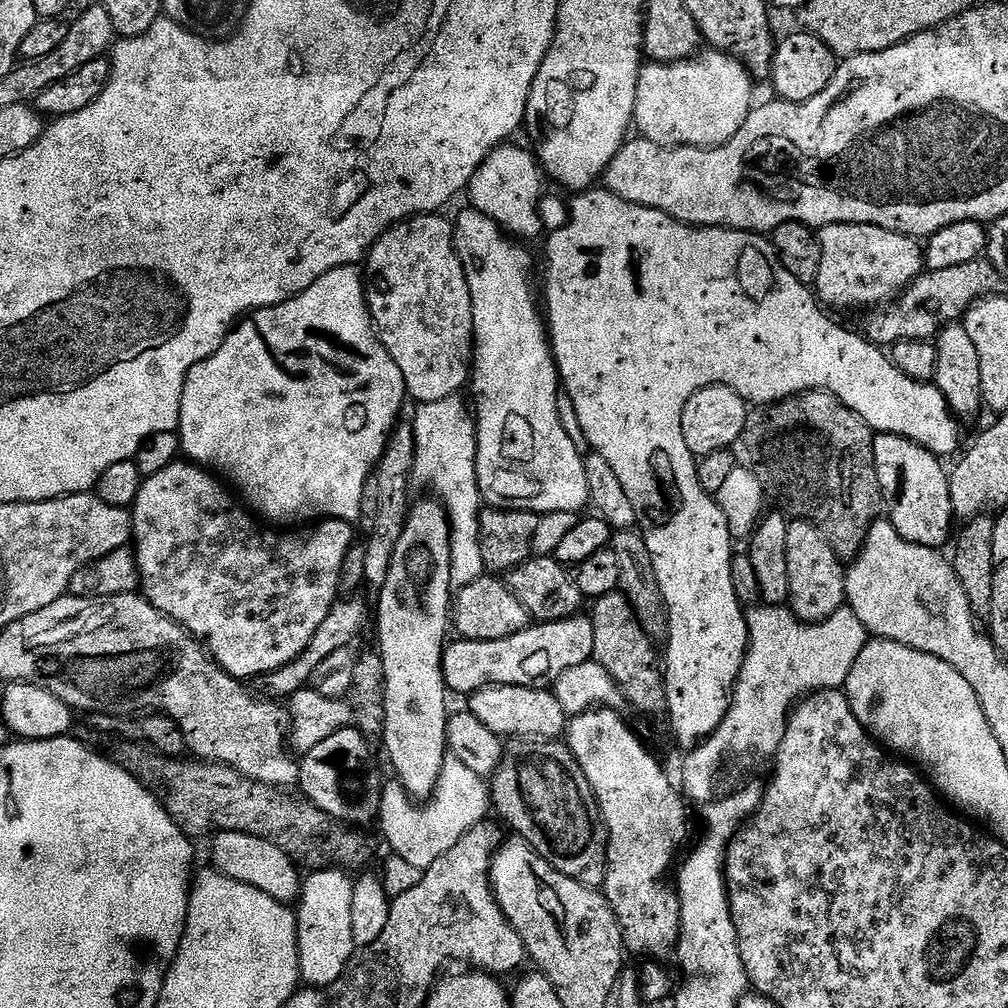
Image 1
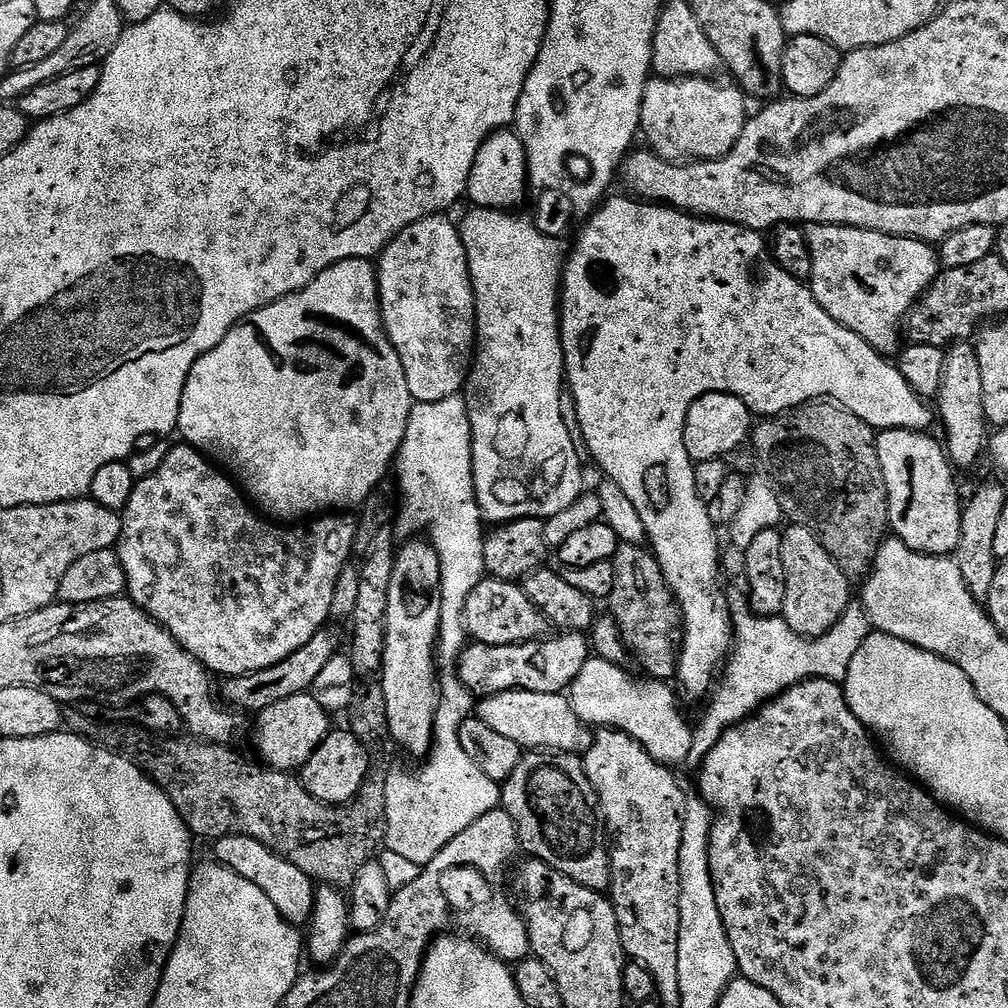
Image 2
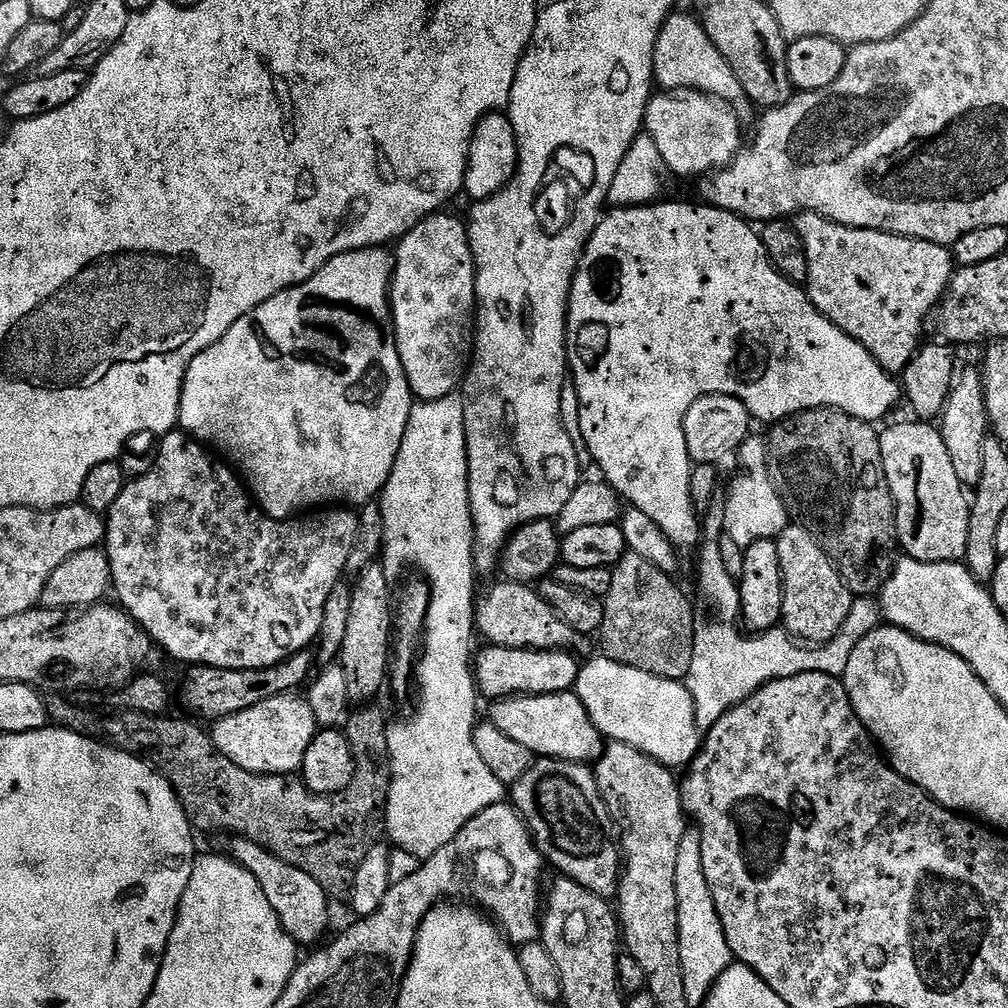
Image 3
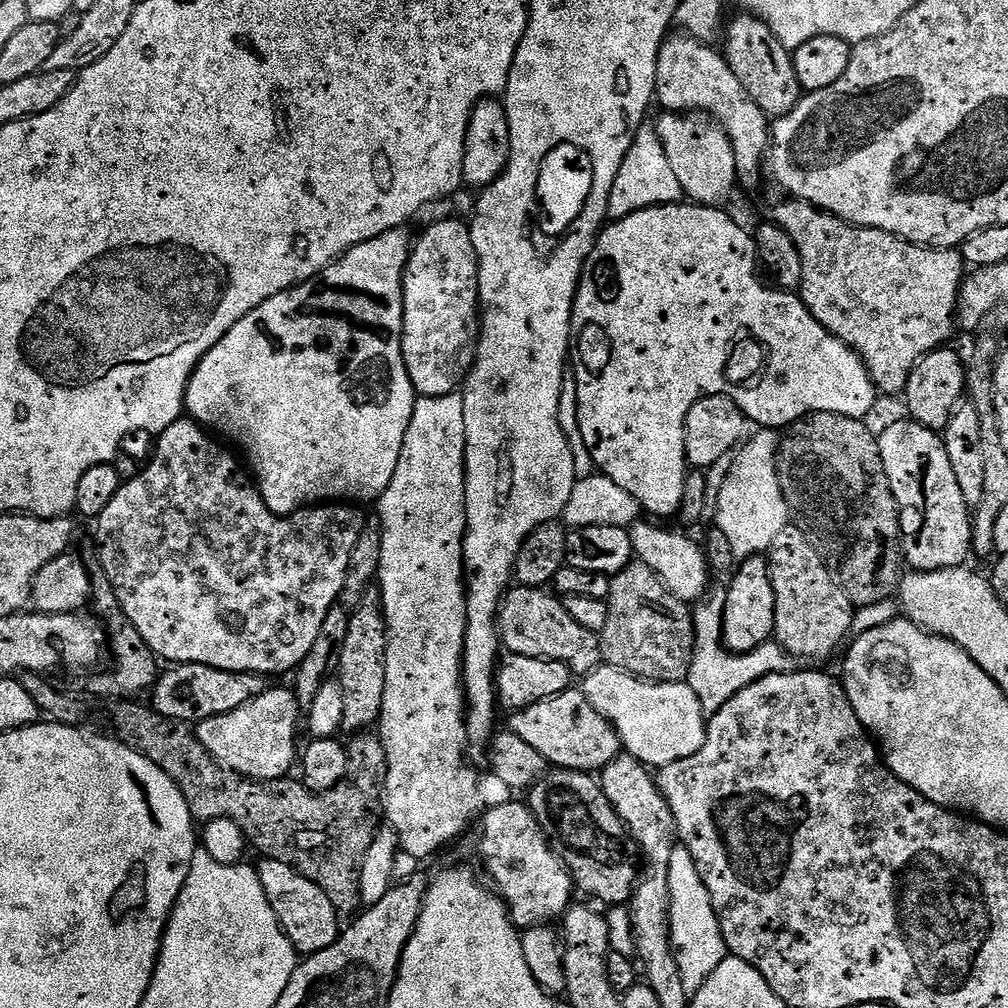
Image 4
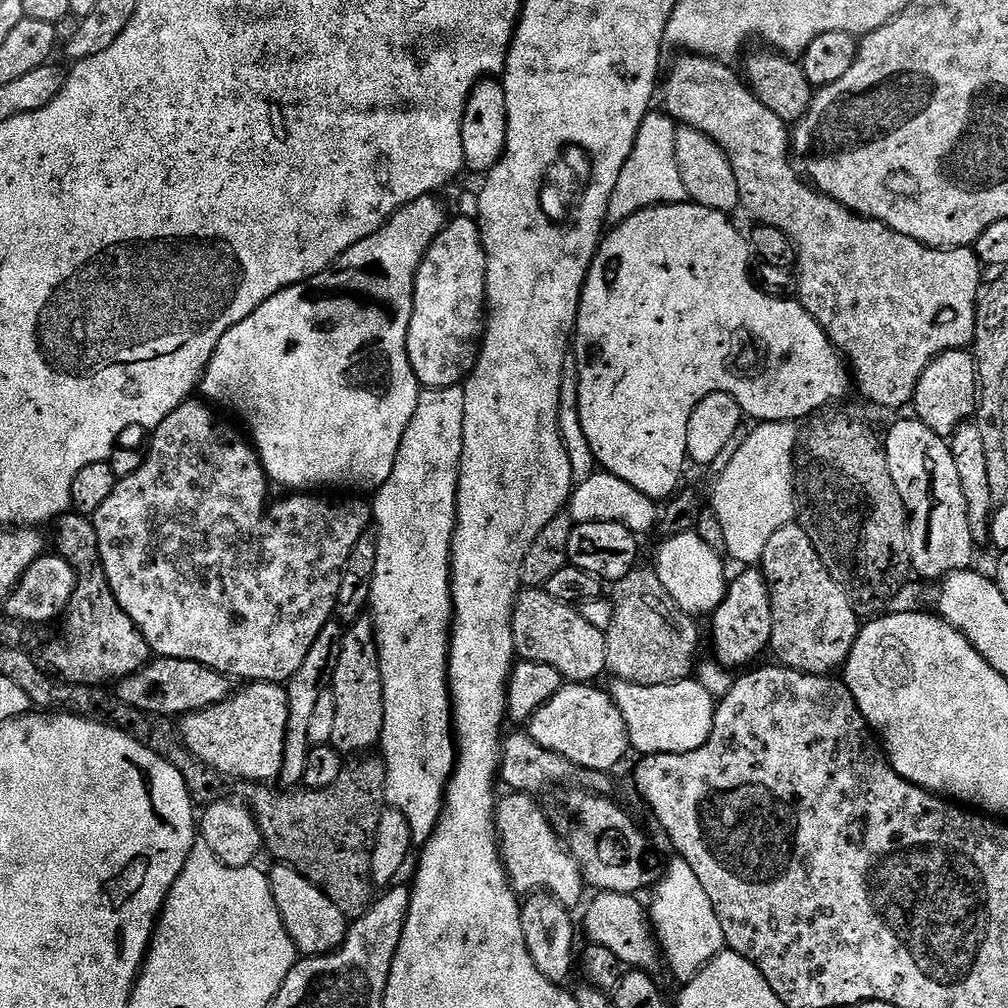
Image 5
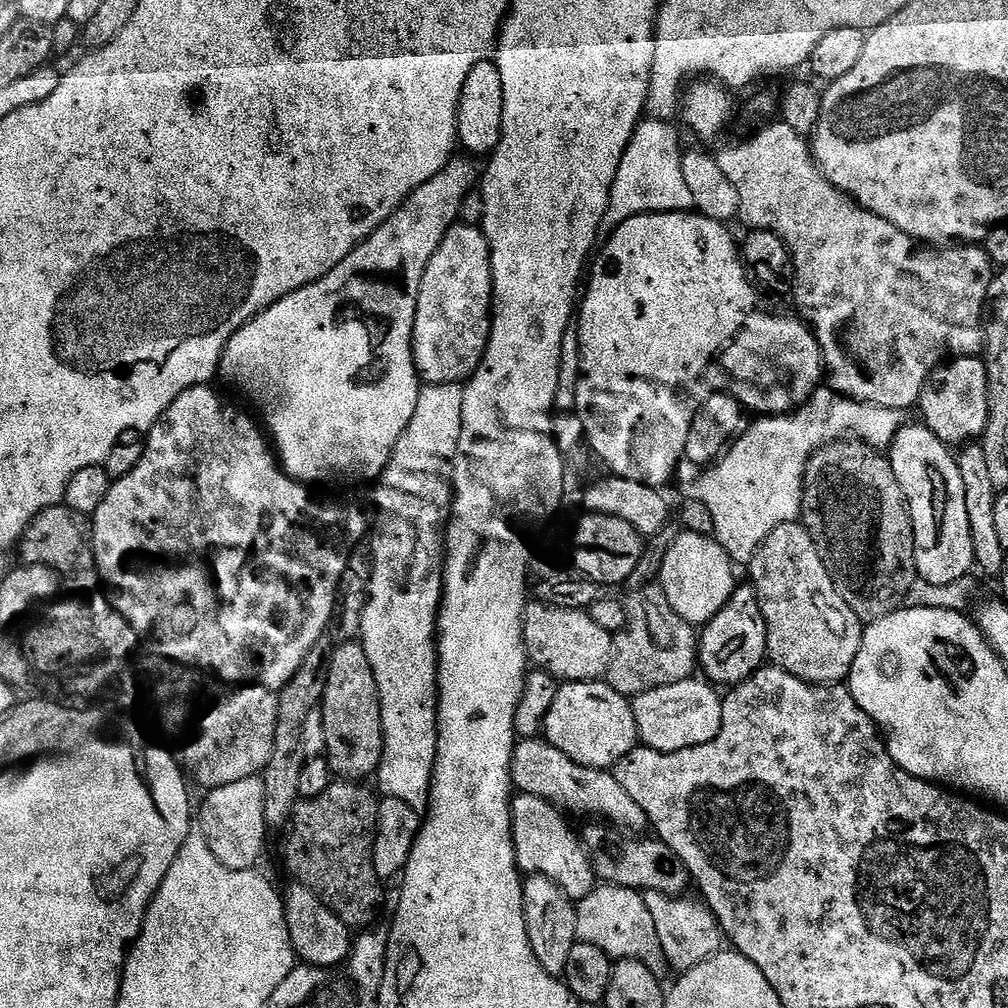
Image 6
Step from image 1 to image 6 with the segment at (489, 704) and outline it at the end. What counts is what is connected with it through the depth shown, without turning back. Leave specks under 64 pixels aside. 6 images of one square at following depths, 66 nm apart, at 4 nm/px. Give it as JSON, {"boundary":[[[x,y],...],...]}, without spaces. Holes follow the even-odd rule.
{"boundary":[[[588,680],[585,684],[561,683],[558,698],[554,698],[554,706],[550,706],[550,714],[546,714],[546,722],[542,733],[543,739],[553,744],[566,758],[574,758],[582,766],[591,768],[615,769],[616,764],[626,758],[638,747],[640,731],[634,718],[632,700],[611,688],[607,682]]]}

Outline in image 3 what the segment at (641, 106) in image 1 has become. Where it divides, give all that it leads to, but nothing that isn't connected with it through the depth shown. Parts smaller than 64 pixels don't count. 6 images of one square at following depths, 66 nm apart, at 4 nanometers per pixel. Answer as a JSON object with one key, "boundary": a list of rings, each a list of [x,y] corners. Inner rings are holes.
{"boundary":[[[703,92],[653,95],[644,115],[646,133],[658,146],[667,171],[676,176],[704,178],[728,167],[742,147],[740,127],[742,121],[731,104]]]}

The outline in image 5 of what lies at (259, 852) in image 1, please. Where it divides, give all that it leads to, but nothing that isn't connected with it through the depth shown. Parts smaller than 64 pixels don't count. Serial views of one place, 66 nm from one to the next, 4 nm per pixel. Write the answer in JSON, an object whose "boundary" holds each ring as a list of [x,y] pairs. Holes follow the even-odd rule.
{"boundary":[[[283,862],[273,863],[268,881],[274,894],[274,902],[278,906],[278,914],[282,918],[284,928],[296,943],[296,951],[301,957],[326,956],[335,952],[344,944],[350,923],[347,916],[326,898],[326,894],[314,882],[310,882],[298,870]]]}

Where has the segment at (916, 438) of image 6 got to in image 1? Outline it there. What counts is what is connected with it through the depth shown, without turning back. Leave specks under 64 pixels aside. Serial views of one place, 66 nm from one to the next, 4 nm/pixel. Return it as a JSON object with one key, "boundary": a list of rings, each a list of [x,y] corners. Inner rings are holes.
{"boundary":[[[880,434],[872,441],[876,473],[880,483],[880,494],[883,507],[888,507],[887,519],[891,520],[894,530],[906,538],[906,542],[914,542],[918,546],[943,549],[944,543],[953,535],[952,499],[948,485],[949,473],[944,472],[941,457],[935,456],[921,444],[907,440],[901,436]]]}

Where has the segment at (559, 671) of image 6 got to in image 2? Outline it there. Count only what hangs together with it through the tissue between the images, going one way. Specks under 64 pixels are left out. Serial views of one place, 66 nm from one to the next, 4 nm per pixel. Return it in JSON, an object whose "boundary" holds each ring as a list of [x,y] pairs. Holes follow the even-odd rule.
{"boundary":[[[485,578],[470,590],[464,610],[464,629],[475,643],[486,646],[525,644],[547,637],[550,632],[548,619],[526,598],[523,587],[511,580]]]}

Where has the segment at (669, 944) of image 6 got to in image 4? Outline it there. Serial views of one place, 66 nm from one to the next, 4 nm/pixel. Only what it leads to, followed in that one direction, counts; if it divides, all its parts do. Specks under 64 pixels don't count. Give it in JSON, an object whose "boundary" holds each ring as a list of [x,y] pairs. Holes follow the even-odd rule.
{"boundary":[[[683,846],[676,847],[670,854],[668,925],[670,926],[672,949],[678,962],[678,971],[682,973],[682,986],[688,997],[691,998],[706,982],[706,978],[710,978],[710,974],[718,970],[725,956],[729,955],[729,950],[722,938],[714,902],[710,902],[710,890],[706,882],[702,882],[698,874],[698,866],[694,866],[694,858],[690,850]]]}

